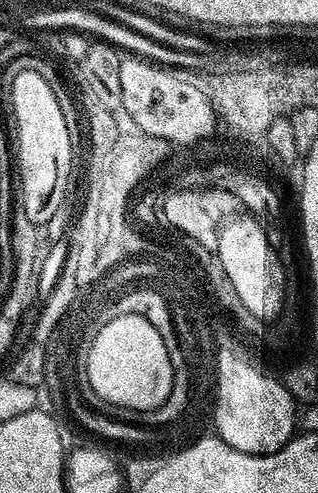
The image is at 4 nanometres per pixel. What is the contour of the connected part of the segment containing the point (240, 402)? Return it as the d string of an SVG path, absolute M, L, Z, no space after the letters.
M222 356L222 400L218 406L218 424L224 435L224 442L232 446L235 452L266 456L269 452L278 452L295 435L294 408L296 401L282 384L277 375L265 376L258 366L246 367L234 356Z

